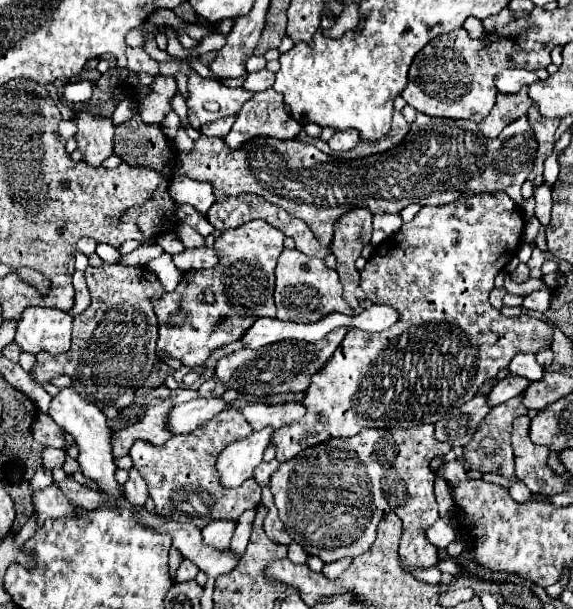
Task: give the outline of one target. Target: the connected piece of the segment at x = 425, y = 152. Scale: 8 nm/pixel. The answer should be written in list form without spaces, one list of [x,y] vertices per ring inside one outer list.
[[[417,113],[417,119],[413,121],[407,139],[403,143],[395,145],[395,149],[389,149],[385,153],[361,157],[361,159],[337,159],[331,155],[325,155],[315,145],[301,141],[301,139],[273,139],[273,137],[253,137],[251,141],[243,143],[239,149],[231,149],[223,137],[207,137],[201,135],[195,141],[195,147],[191,153],[179,153],[175,175],[187,175],[197,181],[209,181],[213,183],[213,195],[215,201],[221,197],[237,197],[241,193],[255,193],[265,197],[269,203],[275,203],[283,207],[287,213],[303,219],[309,229],[315,233],[319,245],[323,249],[329,249],[333,241],[333,225],[341,215],[345,215],[349,209],[355,207],[367,207],[371,213],[399,213],[403,207],[411,203],[423,205],[445,205],[451,201],[457,201],[461,197],[469,197],[475,193],[487,193],[487,191],[505,191],[517,205],[523,203],[521,185],[527,181],[533,161],[535,161],[537,141],[533,137],[533,131],[529,129],[527,117],[521,117],[513,121],[509,127],[503,129],[503,133],[495,139],[483,137],[479,127],[473,121],[463,119],[441,119],[441,117],[429,117],[425,113]]]

